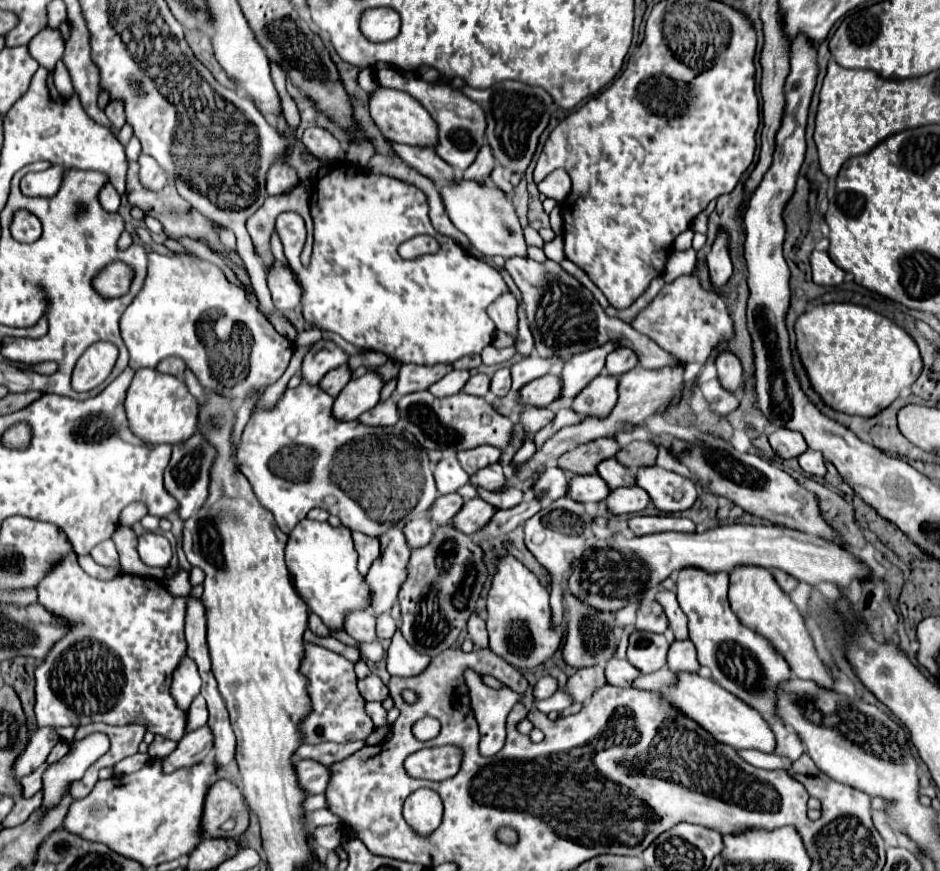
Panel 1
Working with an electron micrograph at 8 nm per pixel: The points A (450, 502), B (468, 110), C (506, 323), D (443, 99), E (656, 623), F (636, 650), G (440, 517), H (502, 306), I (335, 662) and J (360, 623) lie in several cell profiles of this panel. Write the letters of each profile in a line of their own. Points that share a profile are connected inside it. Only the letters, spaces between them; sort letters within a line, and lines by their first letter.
A G
B D
C H
E
F
I
J

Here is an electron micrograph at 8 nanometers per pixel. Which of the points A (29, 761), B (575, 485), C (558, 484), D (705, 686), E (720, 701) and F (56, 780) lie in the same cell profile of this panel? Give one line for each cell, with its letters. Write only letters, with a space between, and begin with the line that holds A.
A
B
C
D E
F

